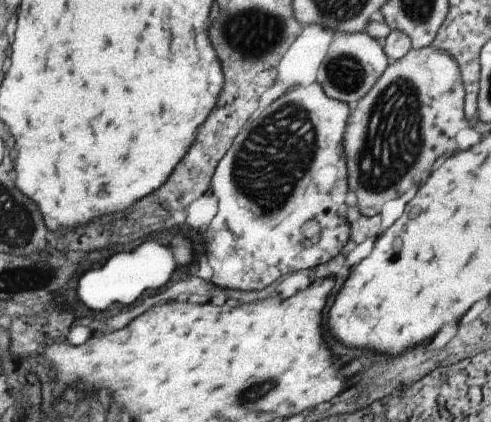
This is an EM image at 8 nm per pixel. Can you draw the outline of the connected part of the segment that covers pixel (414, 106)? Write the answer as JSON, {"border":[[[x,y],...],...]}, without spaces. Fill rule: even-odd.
{"border":[[[430,44],[423,48],[410,48],[401,58],[388,63],[385,70],[381,73],[381,76],[375,81],[375,84],[373,84],[373,86],[356,102],[354,108],[350,109],[342,138],[342,147],[346,160],[346,181],[348,190],[355,194],[357,202],[356,207],[362,215],[368,217],[376,215],[387,200],[393,200],[393,198],[401,196],[411,184],[415,184],[415,182],[419,180],[419,174],[425,172],[425,170],[433,164],[433,160],[435,160],[439,154],[449,154],[449,156],[453,154],[453,150],[455,150],[455,142],[453,142],[453,140],[455,140],[457,130],[461,130],[461,128],[466,129],[472,123],[472,121],[467,120],[466,116],[463,114],[463,101],[464,92],[460,79],[460,72],[457,63],[446,50],[442,51],[441,49],[432,47]]]}

